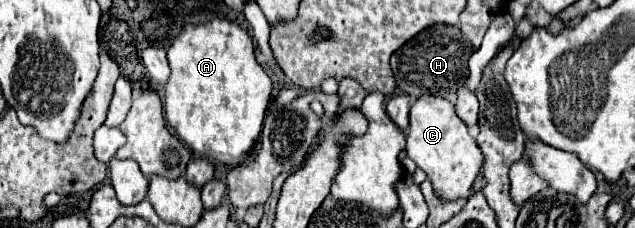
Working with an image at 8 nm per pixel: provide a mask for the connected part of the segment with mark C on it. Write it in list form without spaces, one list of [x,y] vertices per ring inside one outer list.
[[[423,96],[411,106],[407,156],[427,174],[433,184],[433,192],[443,202],[453,202],[459,198],[467,200],[485,162],[479,144],[469,136],[465,122],[455,114],[455,106],[439,96]]]

